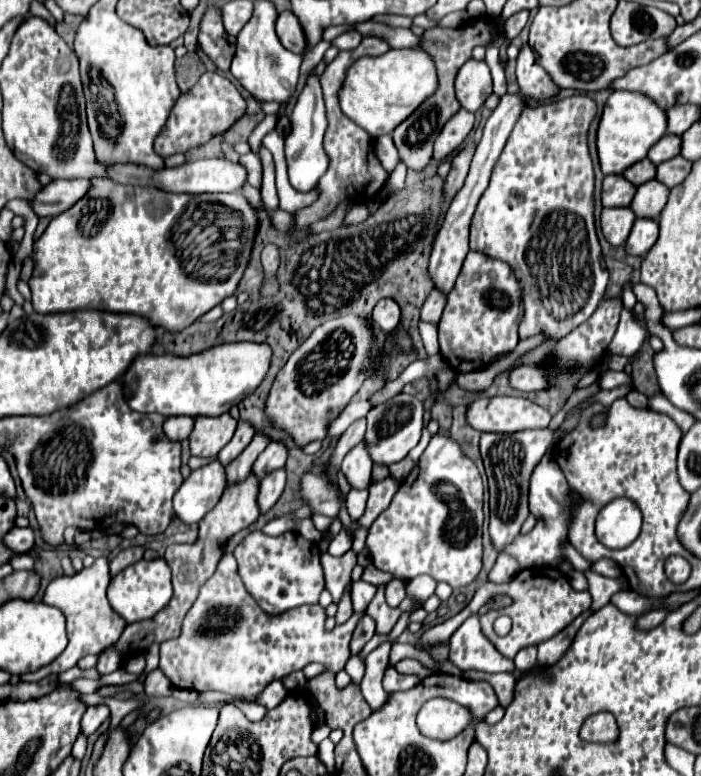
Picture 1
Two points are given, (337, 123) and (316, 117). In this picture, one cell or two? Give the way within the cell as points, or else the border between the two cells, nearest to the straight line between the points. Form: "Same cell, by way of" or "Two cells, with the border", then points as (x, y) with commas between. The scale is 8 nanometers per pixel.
Two cells, with the border (316, 191), (320, 179), (326, 174), (330, 164), (323, 144), (327, 129), (327, 111), (320, 77)

